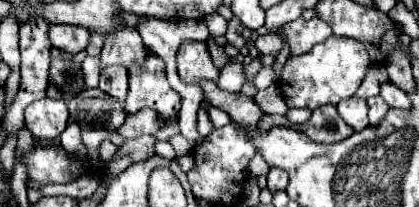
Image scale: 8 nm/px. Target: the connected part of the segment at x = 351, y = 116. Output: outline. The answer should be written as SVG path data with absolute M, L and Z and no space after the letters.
M352 96L348 100L342 100L336 108L338 108L340 118L348 126L352 126L354 130L368 128L368 106L366 106L366 100Z

